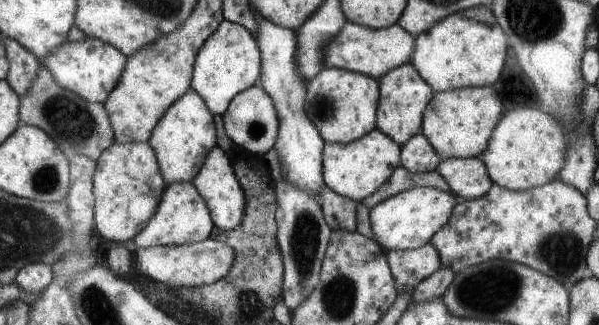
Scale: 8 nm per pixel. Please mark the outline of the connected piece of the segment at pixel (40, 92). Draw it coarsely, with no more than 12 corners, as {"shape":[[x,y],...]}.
{"shape":[[40,66],[20,97],[21,124],[69,160],[114,142],[103,104],[63,89]]}

